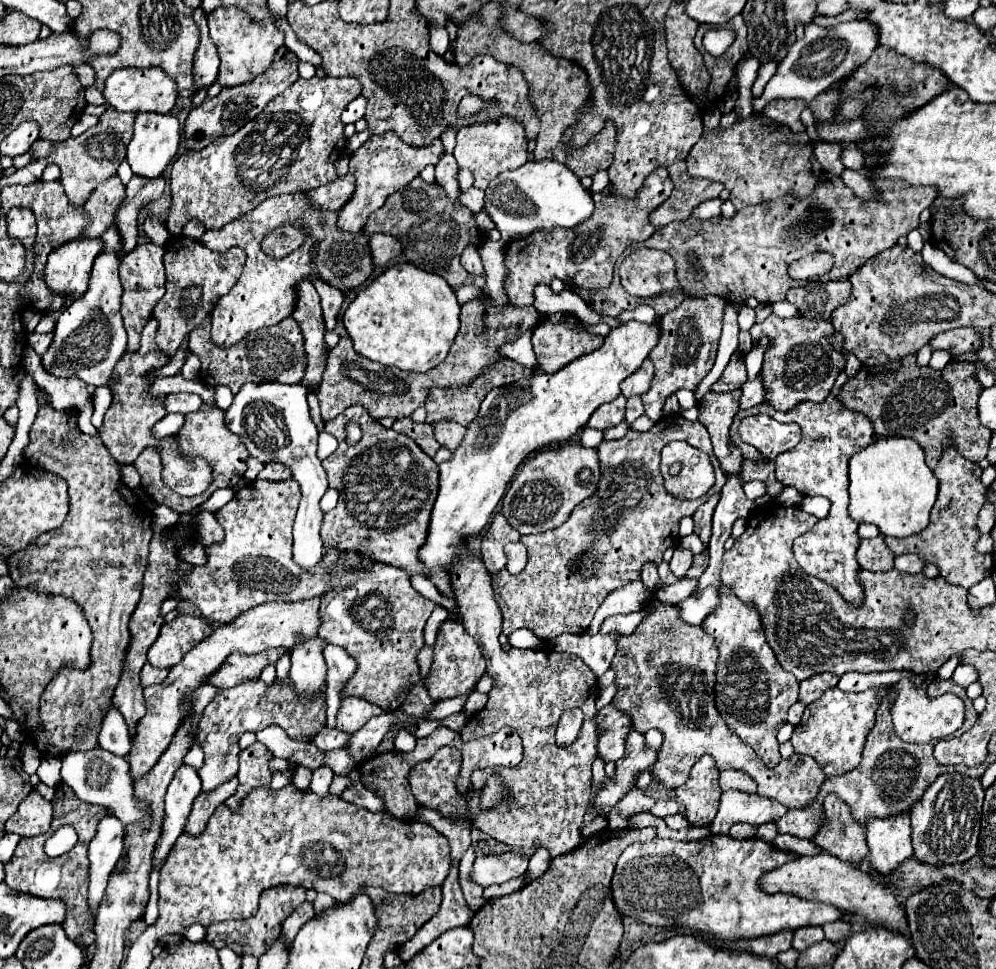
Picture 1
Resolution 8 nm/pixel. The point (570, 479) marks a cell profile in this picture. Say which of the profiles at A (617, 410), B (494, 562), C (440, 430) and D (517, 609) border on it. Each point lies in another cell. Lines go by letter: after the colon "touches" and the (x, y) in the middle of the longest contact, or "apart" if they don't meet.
A: apart
B: touches (510, 524)
C: apart
D: touches (575, 505)

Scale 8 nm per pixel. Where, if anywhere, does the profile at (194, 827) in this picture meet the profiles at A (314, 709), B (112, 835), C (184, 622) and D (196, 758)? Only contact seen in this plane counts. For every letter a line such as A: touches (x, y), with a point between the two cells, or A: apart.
A: touches (219, 785)
B: apart
C: apart
D: apart

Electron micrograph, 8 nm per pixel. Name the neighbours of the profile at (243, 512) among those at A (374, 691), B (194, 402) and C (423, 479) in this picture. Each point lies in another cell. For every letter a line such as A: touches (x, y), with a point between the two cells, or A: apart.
A: touches (339, 586)
B: apart
C: touches (335, 546)

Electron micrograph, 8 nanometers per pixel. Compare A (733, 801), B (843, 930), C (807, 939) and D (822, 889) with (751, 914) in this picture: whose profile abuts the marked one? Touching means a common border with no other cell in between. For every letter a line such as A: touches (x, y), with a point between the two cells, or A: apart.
A: touches (719, 834)
B: touches (835, 921)
C: touches (807, 925)
D: touches (794, 894)

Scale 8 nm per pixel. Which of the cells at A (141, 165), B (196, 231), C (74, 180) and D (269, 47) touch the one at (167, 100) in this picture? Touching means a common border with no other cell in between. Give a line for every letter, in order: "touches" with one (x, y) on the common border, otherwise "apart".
A: touches (153, 112)
B: apart
C: touches (121, 111)
D: apart

